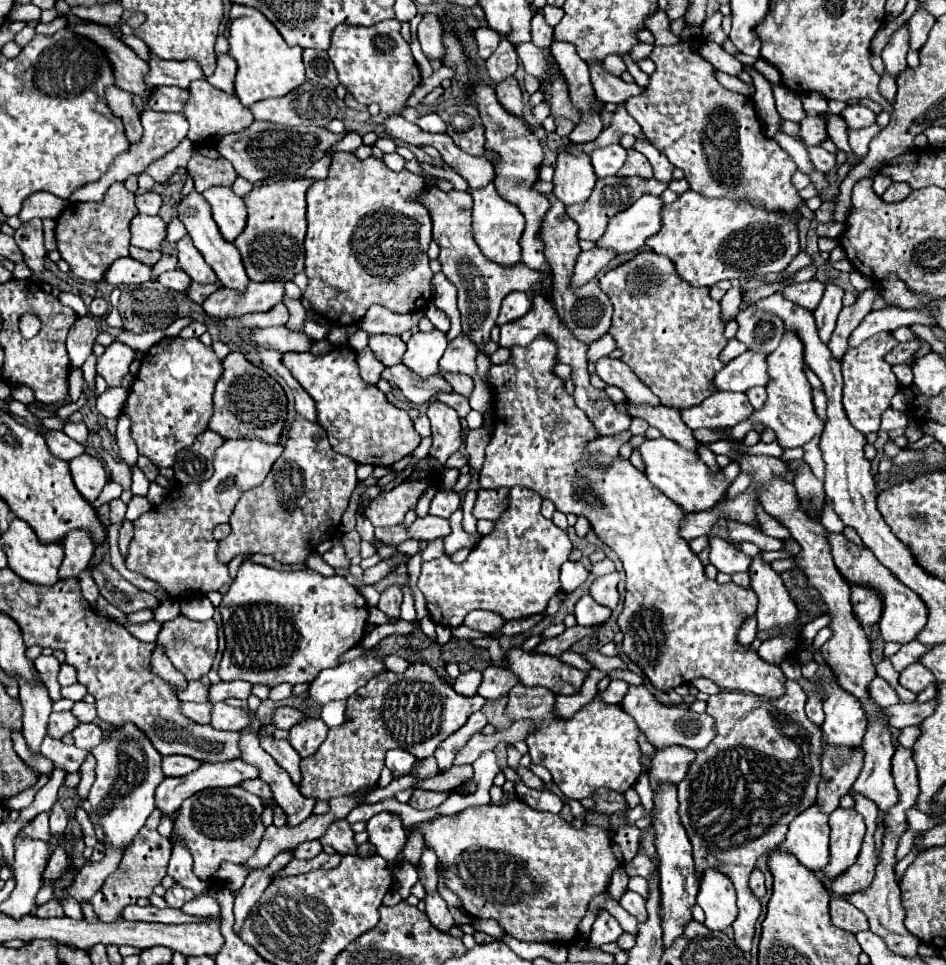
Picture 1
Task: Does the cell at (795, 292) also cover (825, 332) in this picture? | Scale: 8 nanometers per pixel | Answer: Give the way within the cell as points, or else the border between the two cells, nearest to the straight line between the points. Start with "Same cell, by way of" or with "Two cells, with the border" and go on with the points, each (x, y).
Two cells, with the border (813, 313), (821, 303), (821, 298), (824, 294), (824, 283)

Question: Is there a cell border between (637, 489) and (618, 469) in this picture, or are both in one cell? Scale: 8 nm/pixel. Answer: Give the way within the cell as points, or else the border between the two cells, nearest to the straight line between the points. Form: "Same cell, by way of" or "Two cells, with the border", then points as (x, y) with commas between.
Same cell, by way of (630, 475)

